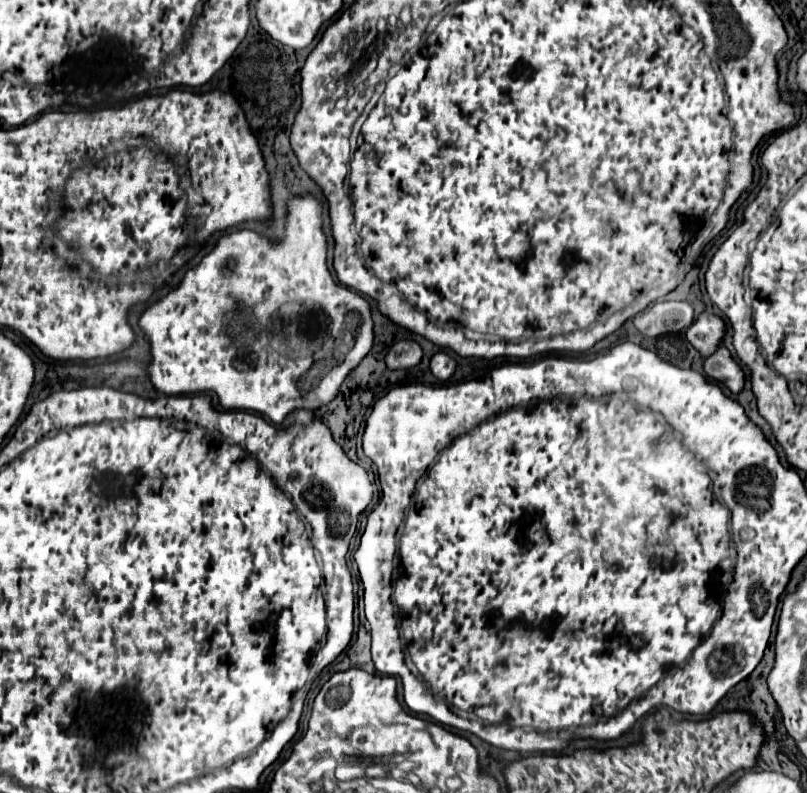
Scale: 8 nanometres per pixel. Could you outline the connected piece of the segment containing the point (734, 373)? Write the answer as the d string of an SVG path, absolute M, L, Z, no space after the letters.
M719 348L705 360L705 372L709 378L725 384L733 394L739 394L745 386L745 374L727 348Z

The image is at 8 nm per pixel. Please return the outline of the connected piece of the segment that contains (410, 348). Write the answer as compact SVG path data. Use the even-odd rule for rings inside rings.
M401 340L397 344L393 344L385 356L385 362L391 370L399 370L399 368L413 368L421 362L421 346L413 340Z

